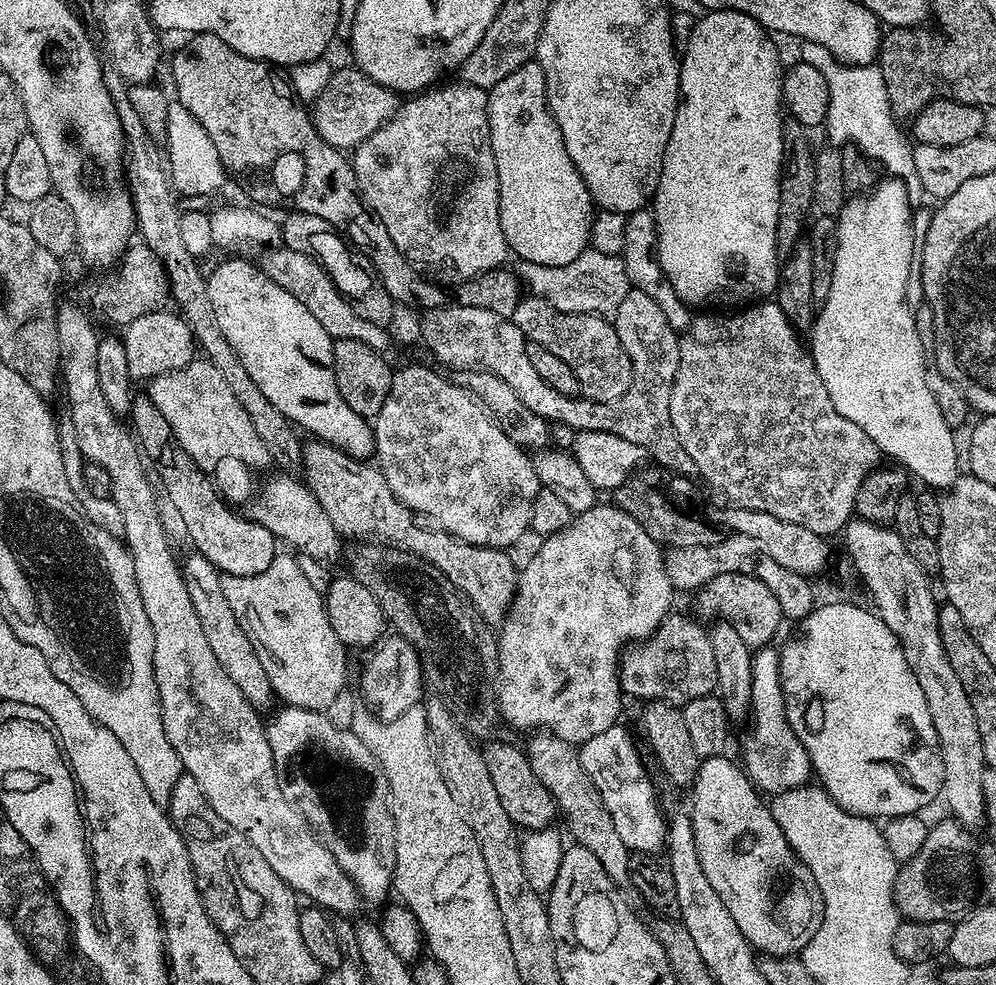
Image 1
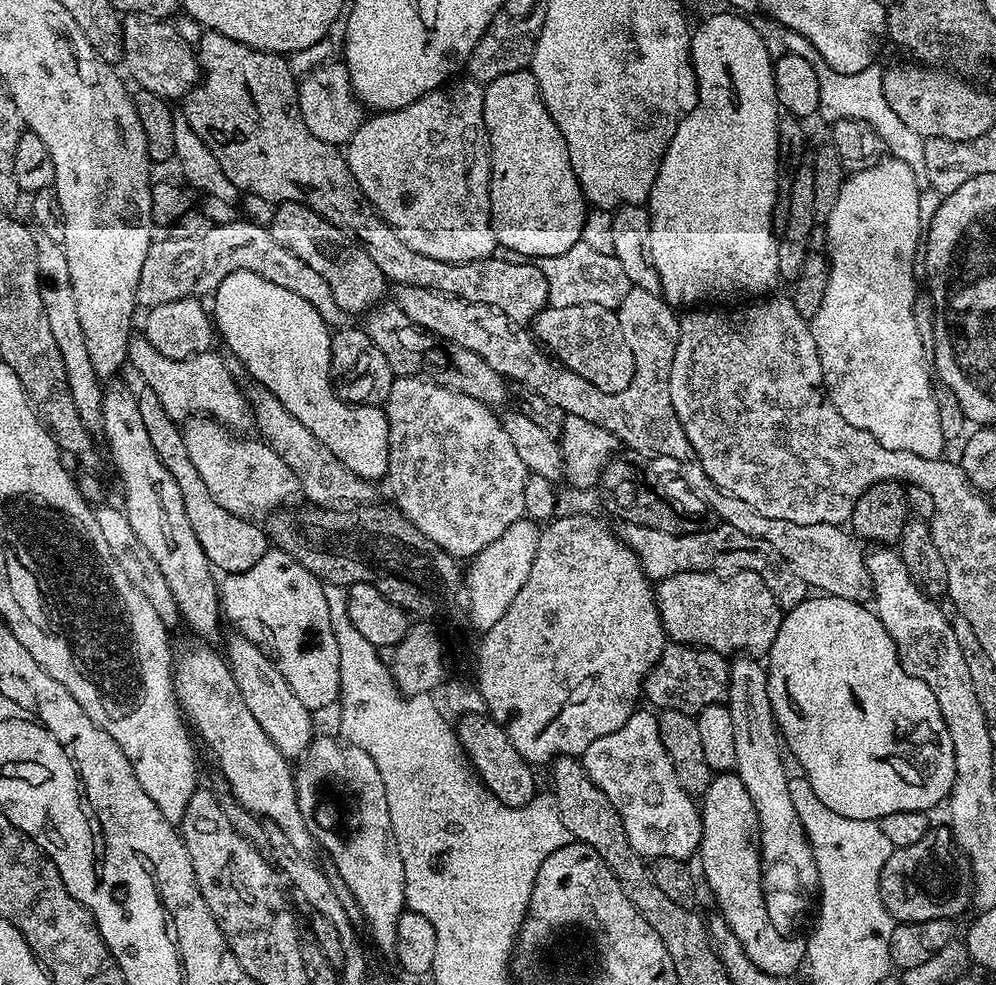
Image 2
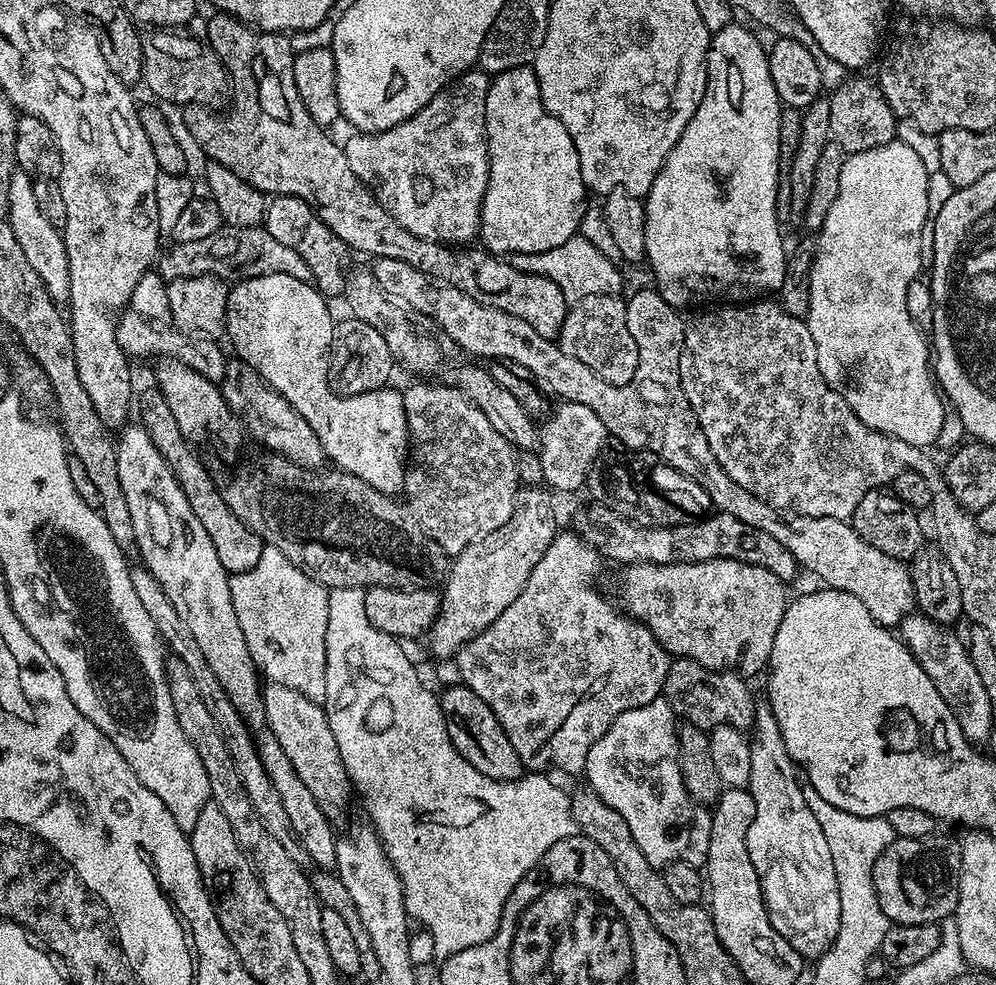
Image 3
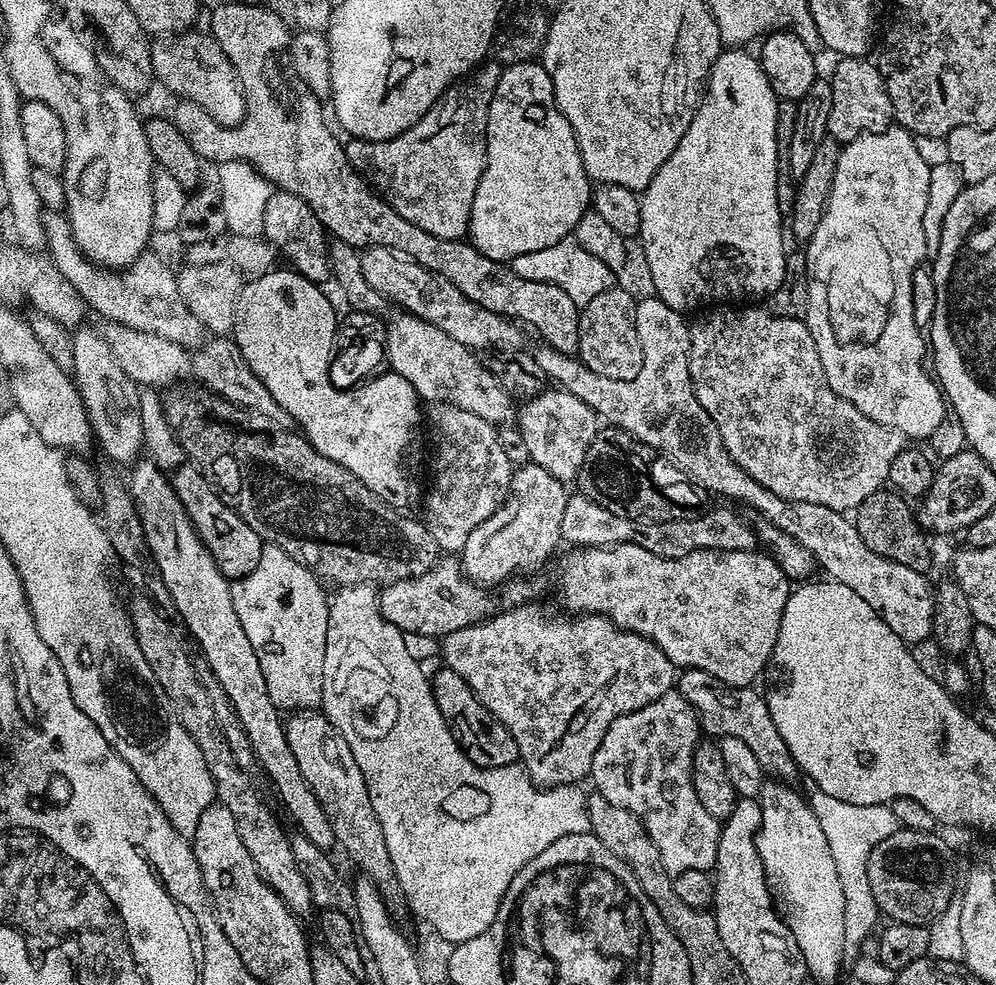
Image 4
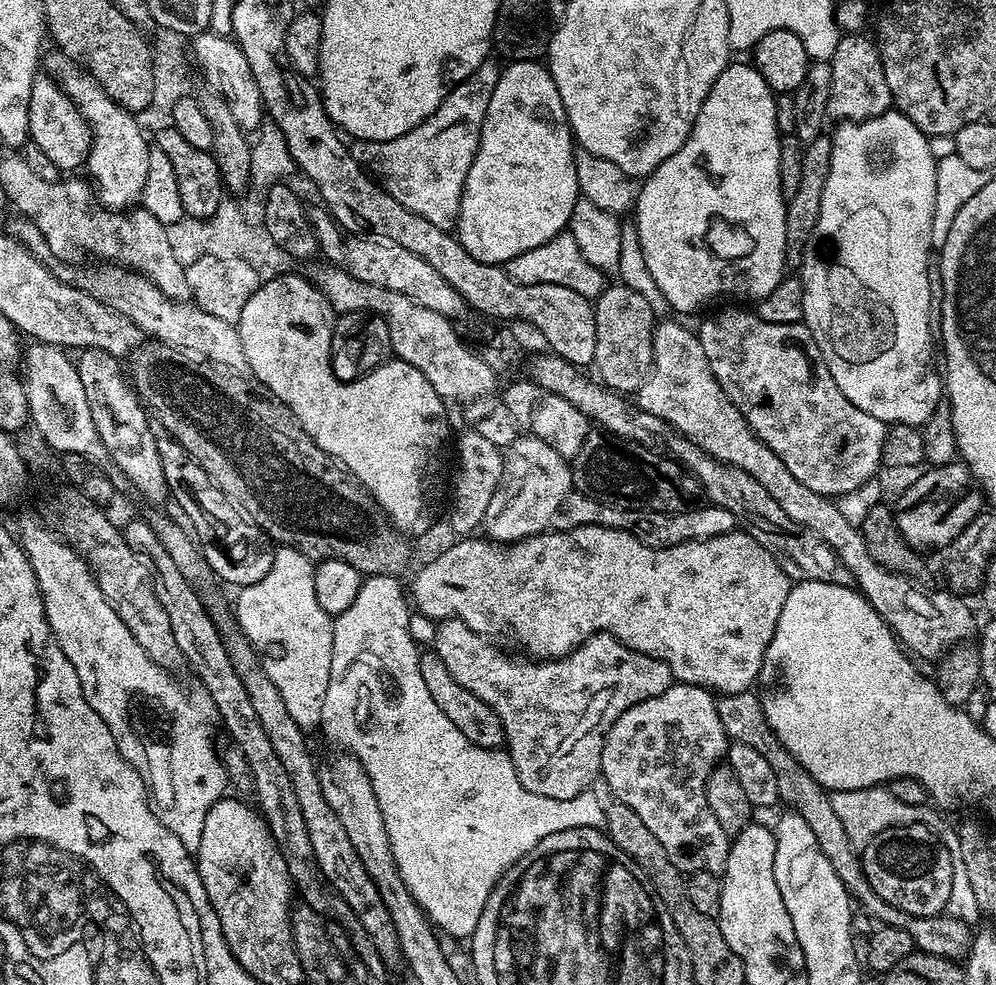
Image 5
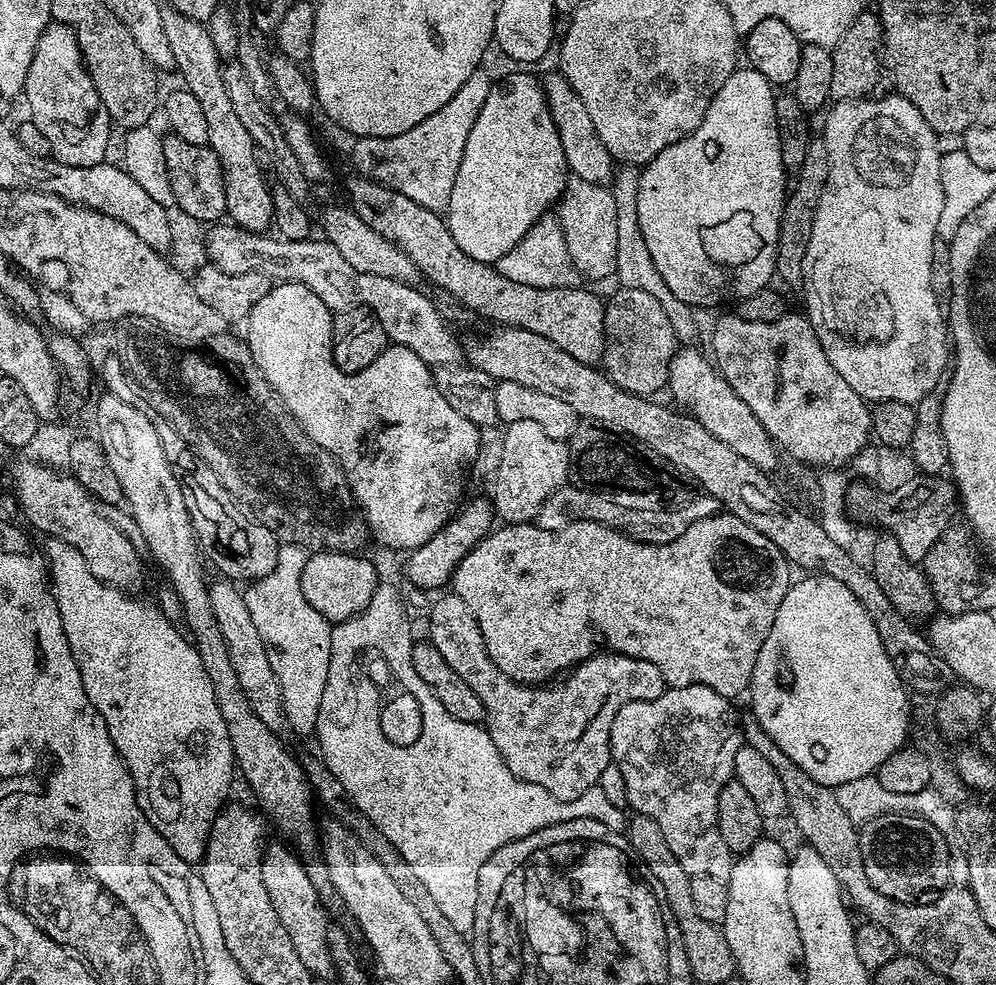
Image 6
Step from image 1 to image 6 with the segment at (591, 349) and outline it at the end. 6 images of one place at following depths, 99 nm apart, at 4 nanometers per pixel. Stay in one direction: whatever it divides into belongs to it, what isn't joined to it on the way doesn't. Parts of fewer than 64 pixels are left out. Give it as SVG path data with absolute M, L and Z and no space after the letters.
M617 287L612 297L607 297L604 306L604 354L602 357L602 371L622 390L635 396L655 397L659 388L663 389L668 383L668 371L672 359L678 351L678 337L670 318L666 316L662 306L646 290Z

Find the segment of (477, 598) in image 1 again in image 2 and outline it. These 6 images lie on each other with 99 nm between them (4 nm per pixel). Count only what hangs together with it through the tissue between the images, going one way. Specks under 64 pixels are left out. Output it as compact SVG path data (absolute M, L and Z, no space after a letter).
M259 386L253 389L252 393L247 393L246 400L250 405L254 428L260 431L259 439L270 445L283 462L290 466L303 495L308 495L316 504L324 504L316 506L364 506L375 501L372 500L376 496L372 489L375 488L373 481L363 480L358 474L354 474L354 470L334 458L334 454L330 454L330 450L326 450L326 446L322 446L322 442L318 442L318 438L314 438L314 434L306 430L306 426L302 426L302 422L298 422L298 418L294 418L290 410L286 410L286 406L282 406L282 402L278 402L278 398L270 394L270 390Z

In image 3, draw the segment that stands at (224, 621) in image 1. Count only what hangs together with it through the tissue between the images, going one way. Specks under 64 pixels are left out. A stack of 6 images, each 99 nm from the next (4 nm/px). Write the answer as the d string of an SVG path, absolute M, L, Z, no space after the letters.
M273 684L263 685L264 709L268 729L278 738L278 746L286 750L286 758L290 758L298 778L314 794L314 802L326 814L333 828L340 830L348 820L348 803L354 796L354 785L342 762L342 754L338 750L338 742L334 742L334 730L330 730L328 714L317 701L290 690L290 686Z

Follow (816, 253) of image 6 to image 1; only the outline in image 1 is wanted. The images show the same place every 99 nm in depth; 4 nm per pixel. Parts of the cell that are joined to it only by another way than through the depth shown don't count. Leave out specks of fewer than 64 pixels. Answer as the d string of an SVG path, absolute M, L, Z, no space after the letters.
M884 178L877 183L876 187L867 194L857 195L845 203L836 221L836 257L834 258L834 270L830 282L830 294L819 305L815 321L810 329L812 344L810 343L810 355L818 374L822 378L822 386L826 386L826 394L830 394L830 402L834 402L834 410L842 414L842 418L850 418L854 426L862 426L866 434L880 448L889 461L895 462L899 467L907 470L913 477L916 476L932 490L947 490L956 482L958 469L956 469L956 440L954 430L946 422L940 402L932 390L929 373L924 373L924 344L925 341L916 329L916 317L913 309L908 309L908 275L914 272L914 249L912 247L912 213L913 205L908 205L909 189L905 188L903 180Z

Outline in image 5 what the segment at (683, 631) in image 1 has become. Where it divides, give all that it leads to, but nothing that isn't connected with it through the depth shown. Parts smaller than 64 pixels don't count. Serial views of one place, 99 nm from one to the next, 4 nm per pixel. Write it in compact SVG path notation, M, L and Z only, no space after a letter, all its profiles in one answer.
M755 691L739 692L738 694L723 693L716 701L718 718L722 718L722 726L726 734L735 743L751 746L758 750L762 758L774 769L774 778L778 781L778 794L791 811L796 812L802 818L806 818L806 826L814 830L814 838L818 838L818 846L822 846L822 854L830 858L830 866L842 878L842 882L848 888L848 894L857 905L864 907L864 912L868 916L873 916L876 922L881 925L889 924L898 926L910 934L913 945L921 952L929 952L935 956L945 956L947 960L957 962L963 961L969 950L972 948L973 933L968 932L968 928L956 916L941 914L939 916L911 916L878 898L870 886L870 882L864 876L864 867L860 864L860 856L857 849L852 847L850 838L846 838L846 830L842 830L842 822L838 819L838 814L834 814L834 806L830 806L830 793L818 781L804 769L802 762L782 746L778 734L766 722L766 714L760 705L759 695Z

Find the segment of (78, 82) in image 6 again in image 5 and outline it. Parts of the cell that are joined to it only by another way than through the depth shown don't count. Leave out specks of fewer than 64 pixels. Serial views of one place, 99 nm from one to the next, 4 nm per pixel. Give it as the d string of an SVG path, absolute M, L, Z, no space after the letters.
M48 74L37 75L30 90L30 126L28 135L31 143L42 146L42 150L60 168L61 173L72 174L76 167L88 159L92 145L92 130L76 104Z

